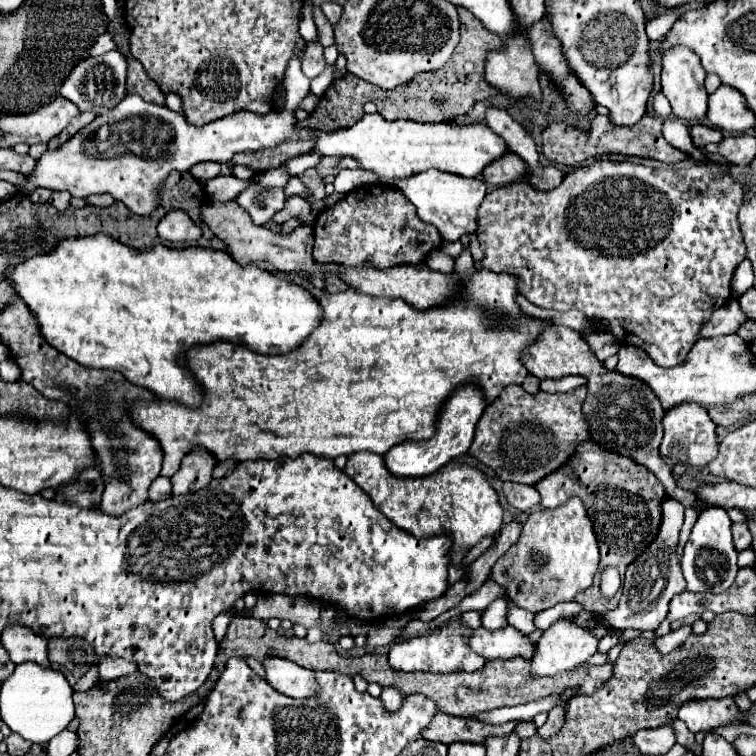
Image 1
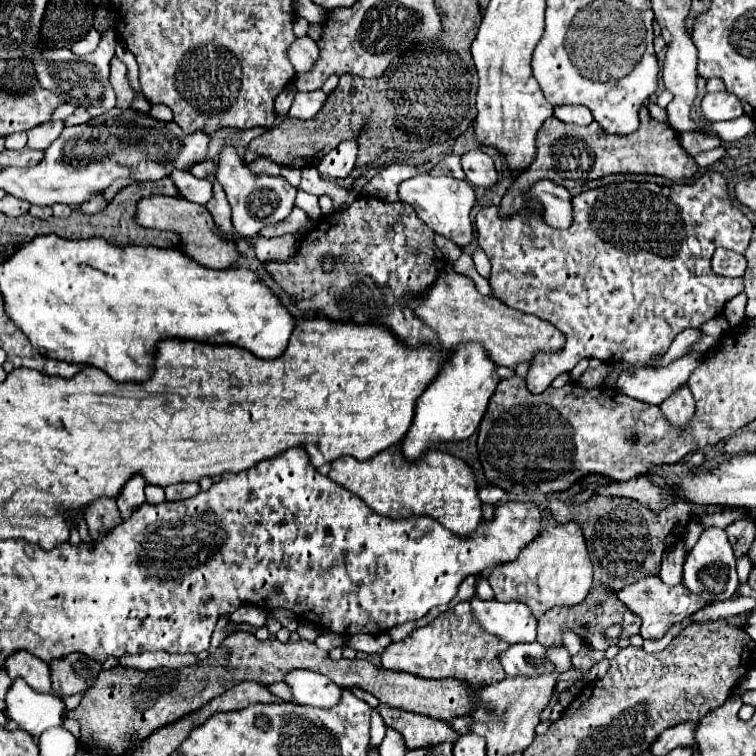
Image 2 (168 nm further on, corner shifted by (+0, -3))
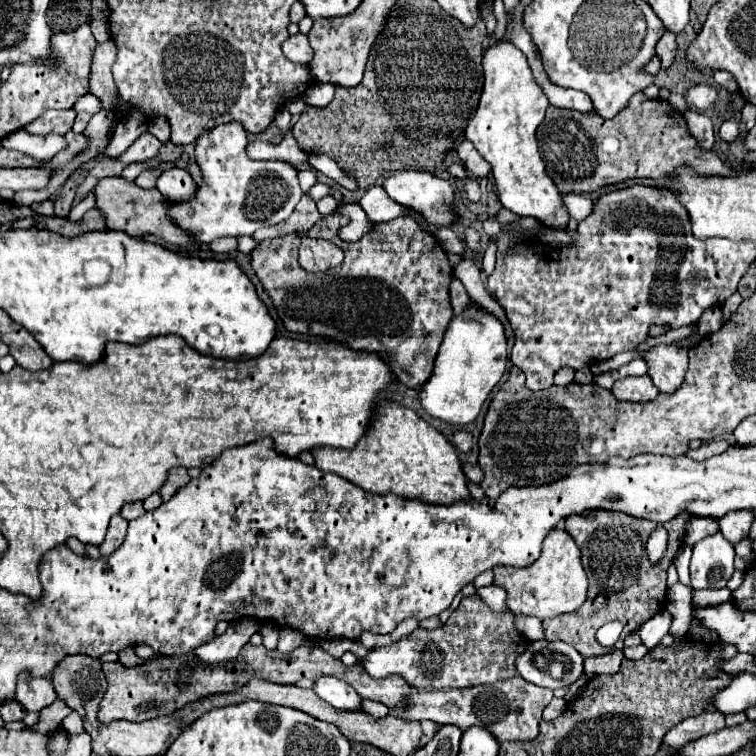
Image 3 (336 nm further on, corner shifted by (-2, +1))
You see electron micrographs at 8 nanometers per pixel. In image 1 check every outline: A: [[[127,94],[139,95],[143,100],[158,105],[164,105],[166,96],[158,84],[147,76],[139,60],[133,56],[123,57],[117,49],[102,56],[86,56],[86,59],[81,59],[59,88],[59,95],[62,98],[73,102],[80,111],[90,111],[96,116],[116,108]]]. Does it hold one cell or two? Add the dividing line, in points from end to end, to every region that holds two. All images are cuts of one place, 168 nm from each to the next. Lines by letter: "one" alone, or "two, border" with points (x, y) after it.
A: two, border (126, 57), (125, 90), (127, 93)

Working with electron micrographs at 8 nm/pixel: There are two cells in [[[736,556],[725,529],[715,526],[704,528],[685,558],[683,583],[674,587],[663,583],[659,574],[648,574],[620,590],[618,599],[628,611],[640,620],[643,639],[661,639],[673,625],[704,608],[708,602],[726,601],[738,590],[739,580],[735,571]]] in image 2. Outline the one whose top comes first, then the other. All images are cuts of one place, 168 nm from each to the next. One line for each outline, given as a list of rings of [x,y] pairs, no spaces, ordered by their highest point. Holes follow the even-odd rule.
[[[715,526],[704,528],[697,543],[686,555],[682,582],[687,590],[699,595],[703,600],[726,601],[738,590],[739,586],[735,562],[736,556],[725,529]]]
[[[648,574],[635,583],[625,586],[618,593],[618,599],[625,604],[628,611],[640,620],[640,635],[643,639],[661,639],[673,625],[678,624],[685,618],[693,616],[694,613],[704,608],[708,601],[699,595],[687,590],[684,583],[674,587],[663,583],[659,574]]]

